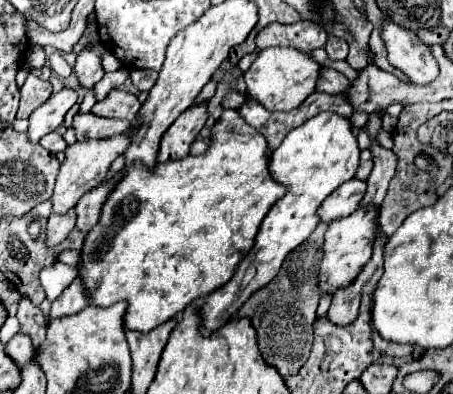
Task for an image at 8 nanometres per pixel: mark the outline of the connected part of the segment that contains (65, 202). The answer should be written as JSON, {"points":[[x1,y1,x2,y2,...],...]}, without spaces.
{"points":[[117,134,109,140,87,140,87,142,75,142,73,146,67,146,65,160,61,164,61,170,59,170,59,176,55,182,55,192,51,196,53,212,57,212,57,214,69,212,89,188,103,182,113,160,117,156,121,156,121,152,125,152,127,146,129,146,129,142,127,142,125,134]]}

